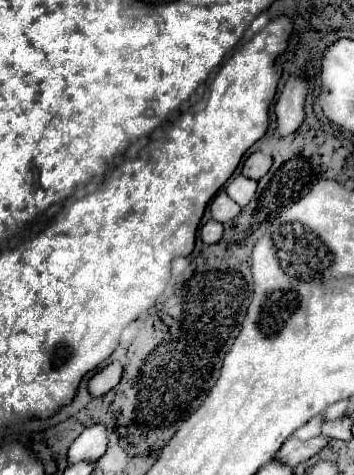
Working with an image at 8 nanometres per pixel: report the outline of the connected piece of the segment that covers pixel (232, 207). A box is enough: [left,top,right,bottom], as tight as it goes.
[210,191,240,223]

